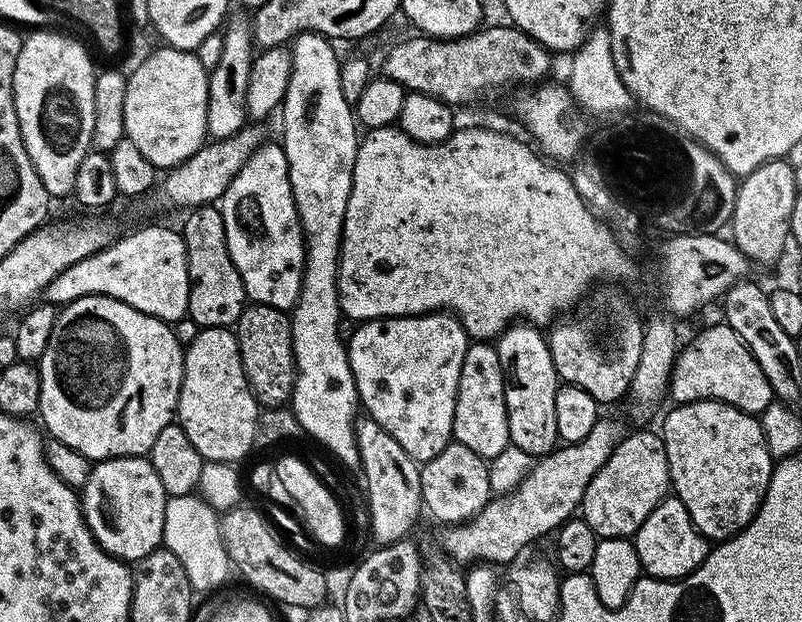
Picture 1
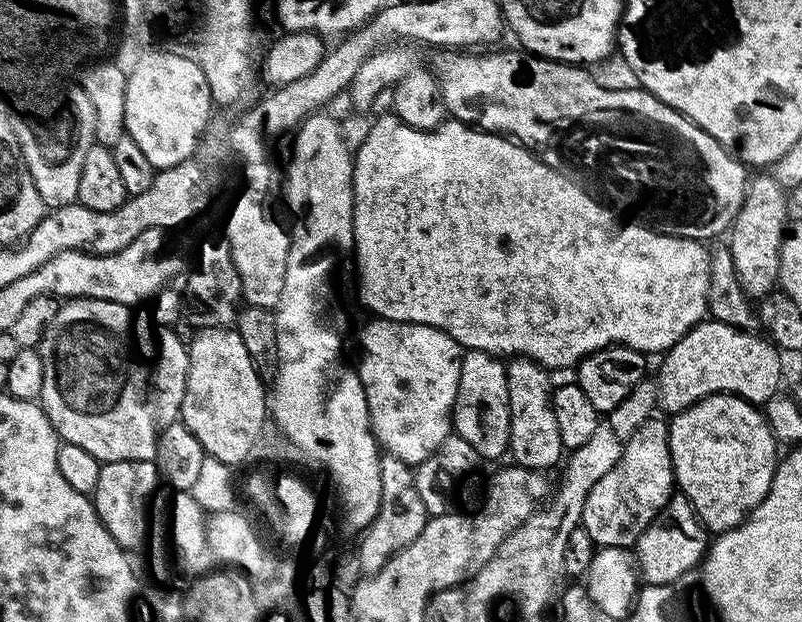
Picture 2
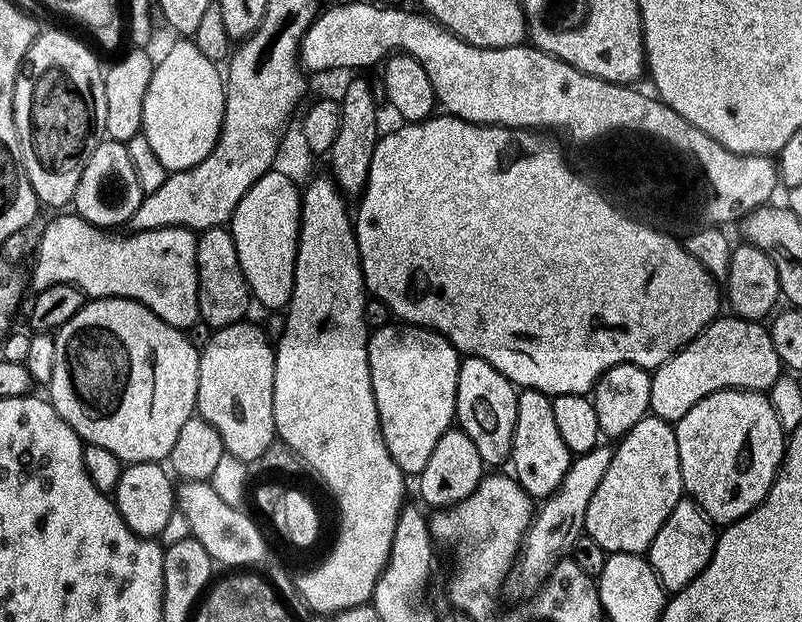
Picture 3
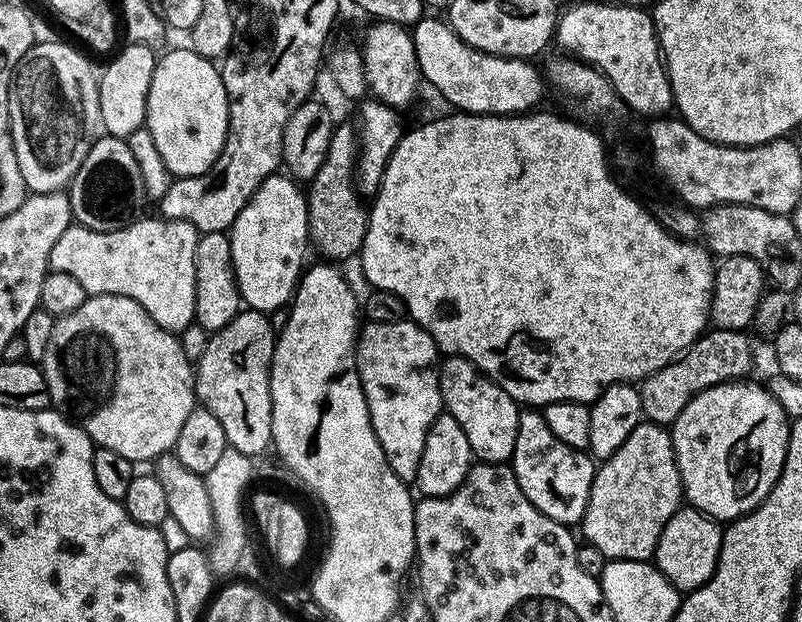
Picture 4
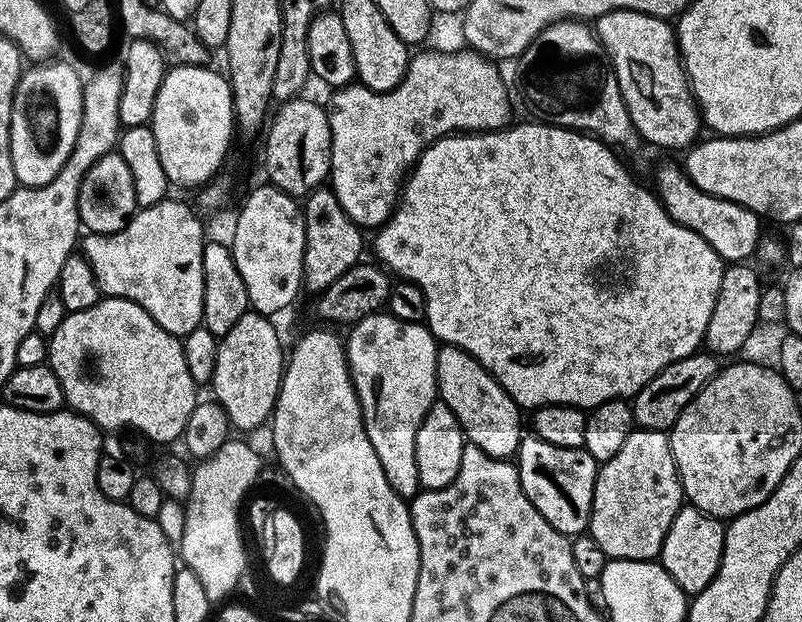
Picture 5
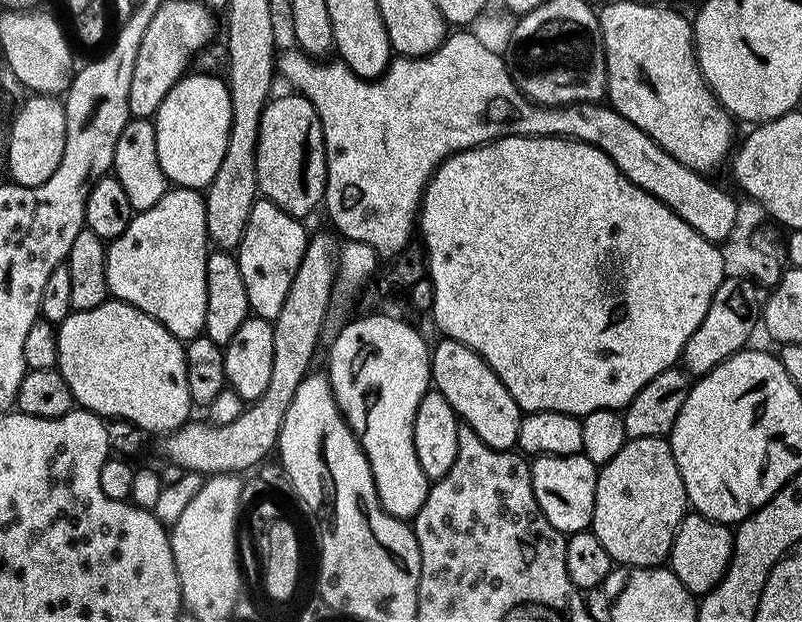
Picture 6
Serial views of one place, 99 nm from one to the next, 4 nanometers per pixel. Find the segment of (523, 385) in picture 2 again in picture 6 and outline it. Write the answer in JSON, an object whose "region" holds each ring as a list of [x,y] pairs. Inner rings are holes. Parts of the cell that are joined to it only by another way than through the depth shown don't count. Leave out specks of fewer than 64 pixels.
{"region":[[[581,454],[578,456],[537,456],[531,461],[530,467],[534,498],[538,502],[542,514],[546,514],[546,522],[550,522],[550,526],[554,526],[558,531],[565,534],[585,531],[591,525],[594,514],[598,466],[594,462],[590,462],[590,458]]]}

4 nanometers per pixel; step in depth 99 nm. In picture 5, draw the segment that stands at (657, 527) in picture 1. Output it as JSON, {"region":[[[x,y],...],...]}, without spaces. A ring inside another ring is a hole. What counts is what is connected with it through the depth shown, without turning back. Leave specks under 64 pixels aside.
{"region":[[[691,506],[681,507],[680,513],[674,518],[666,538],[662,542],[662,550],[658,563],[667,570],[670,578],[686,594],[695,594],[706,590],[718,574],[718,566],[724,553],[725,525],[715,516],[708,516],[702,510]]]}

